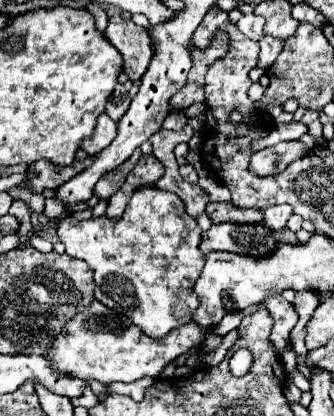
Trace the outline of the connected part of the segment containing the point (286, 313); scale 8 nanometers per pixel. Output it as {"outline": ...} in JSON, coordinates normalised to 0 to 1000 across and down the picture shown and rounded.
{"outline":[[[844,709],[796,714],[784,724],[784,733],[790,733],[790,743],[802,743],[802,752],[820,767],[814,800],[808,800],[808,825],[832,844],[832,858],[844,858],[850,839],[862,829],[862,800],[886,781],[892,757],[880,752],[880,733],[868,733]]]}

